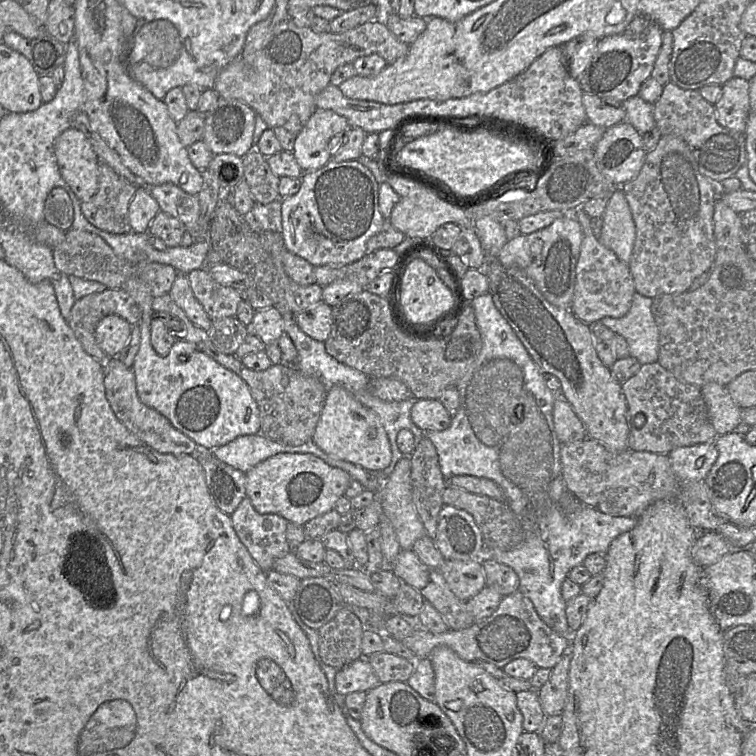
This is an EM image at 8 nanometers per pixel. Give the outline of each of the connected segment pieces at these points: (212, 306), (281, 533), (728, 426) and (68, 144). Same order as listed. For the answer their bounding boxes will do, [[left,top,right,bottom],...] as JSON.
[[187,268,243,320],[230,497,294,572],[700,382,742,434],[54,127,99,201]]

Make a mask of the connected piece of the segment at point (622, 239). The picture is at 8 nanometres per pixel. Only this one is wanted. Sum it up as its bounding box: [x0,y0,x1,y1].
[598,187,636,265]

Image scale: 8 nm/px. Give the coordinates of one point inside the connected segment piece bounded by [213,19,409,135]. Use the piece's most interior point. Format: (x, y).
(294, 64)

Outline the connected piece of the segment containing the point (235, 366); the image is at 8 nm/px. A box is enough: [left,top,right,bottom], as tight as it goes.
[152,293,327,446]

